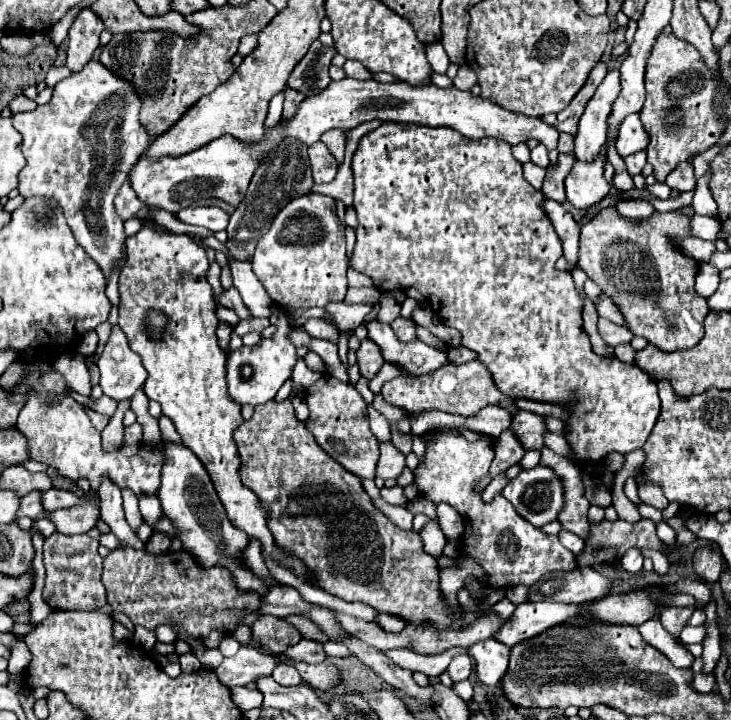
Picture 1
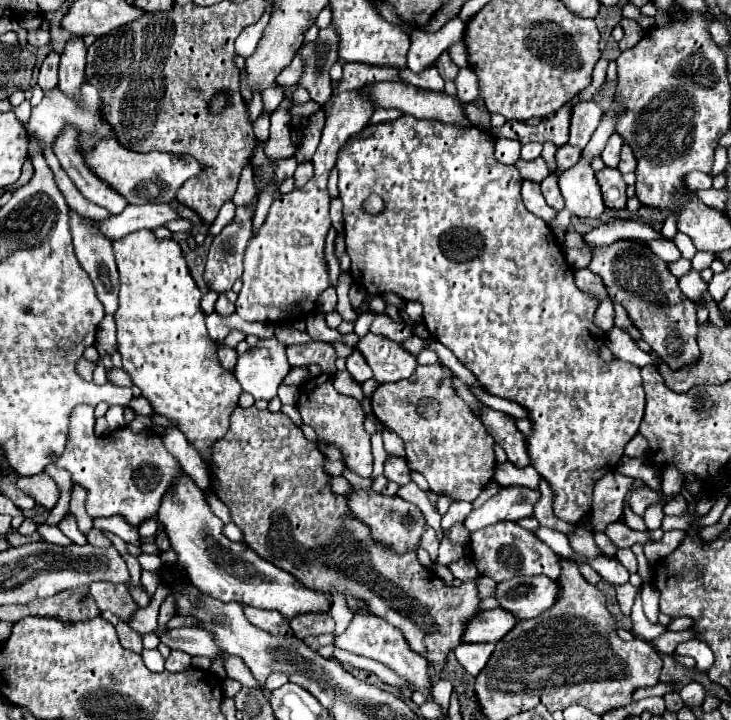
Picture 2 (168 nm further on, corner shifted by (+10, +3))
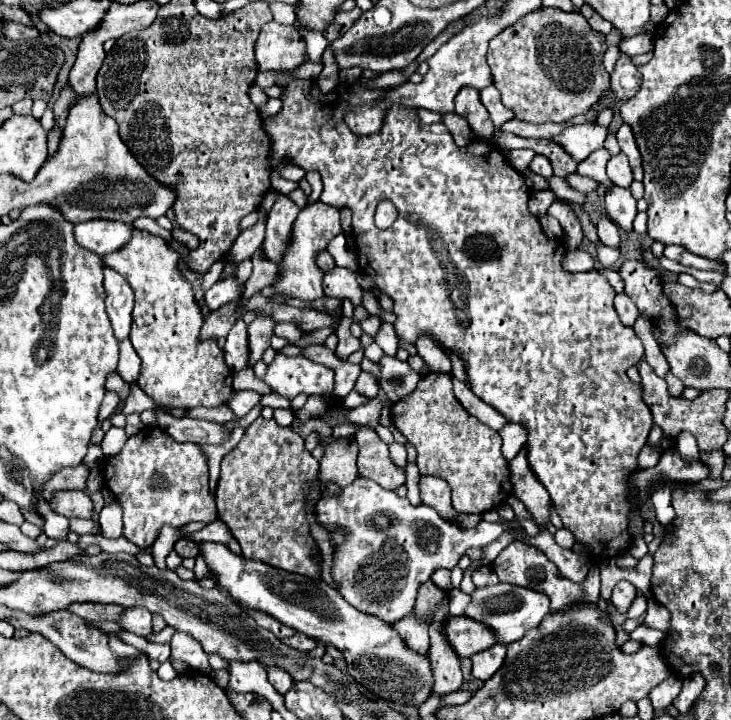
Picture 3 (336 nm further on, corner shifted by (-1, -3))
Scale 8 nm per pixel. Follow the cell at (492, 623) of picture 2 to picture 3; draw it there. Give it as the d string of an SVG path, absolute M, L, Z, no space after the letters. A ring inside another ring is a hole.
M447 616L443 634L459 658L473 656L479 650L487 650L495 644L495 638L491 638L489 630L483 630L479 622L471 622L471 618L463 616Z

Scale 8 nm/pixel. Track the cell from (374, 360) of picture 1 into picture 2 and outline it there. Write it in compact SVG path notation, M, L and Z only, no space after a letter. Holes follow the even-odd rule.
M354 350L354 352L346 358L346 370L352 374L352 378L354 378L356 382L364 382L364 380L372 378L372 370L370 370L368 362L364 360L364 356L362 356L358 350Z

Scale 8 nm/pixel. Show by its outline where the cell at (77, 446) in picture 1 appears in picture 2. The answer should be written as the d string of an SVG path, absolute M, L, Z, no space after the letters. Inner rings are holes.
M78 404L72 410L66 448L62 454L52 454L50 460L74 474L74 478L78 476L74 482L86 490L86 512L90 518L120 514L134 526L148 516L156 516L162 496L180 470L178 460L164 448L154 430L134 434L128 428L120 428L108 436L96 436L94 406L88 404Z

